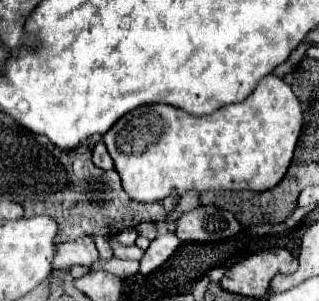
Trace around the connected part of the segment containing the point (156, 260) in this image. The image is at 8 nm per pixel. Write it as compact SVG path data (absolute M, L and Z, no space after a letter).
M156 237L140 259L140 273L148 275L158 269L178 249L178 245L180 241L176 237Z

